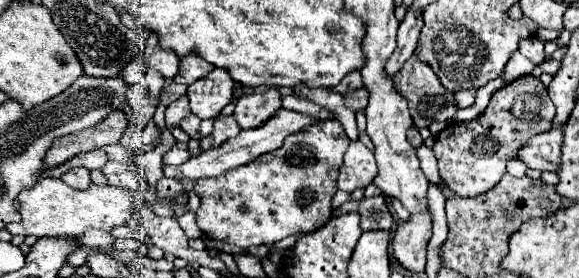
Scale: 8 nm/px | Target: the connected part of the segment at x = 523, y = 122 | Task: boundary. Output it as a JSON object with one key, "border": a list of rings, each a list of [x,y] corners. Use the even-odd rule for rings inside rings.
{"border":[[[524,75],[502,89],[498,89],[484,113],[468,123],[450,123],[436,135],[432,147],[438,159],[442,181],[458,197],[474,197],[492,189],[506,173],[506,161],[516,157],[516,151],[538,133],[550,129],[554,119],[554,107],[548,99],[546,87],[534,75]]]}

